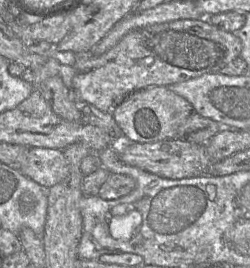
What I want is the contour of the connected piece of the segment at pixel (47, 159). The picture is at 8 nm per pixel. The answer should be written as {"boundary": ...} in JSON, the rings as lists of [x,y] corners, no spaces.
{"boundary":[[[29,148],[21,173],[49,189],[68,176],[69,164],[59,149]]]}

